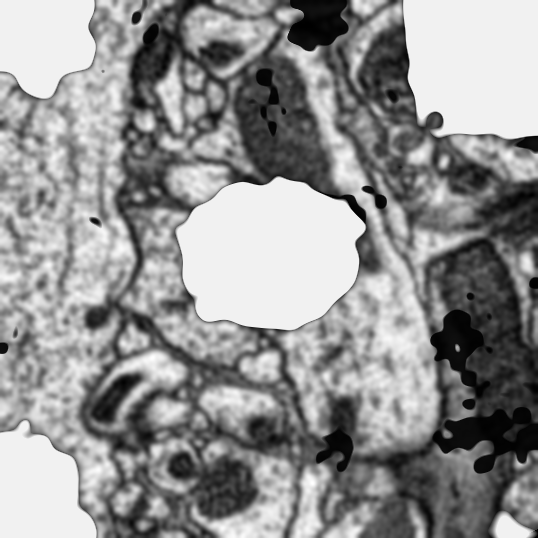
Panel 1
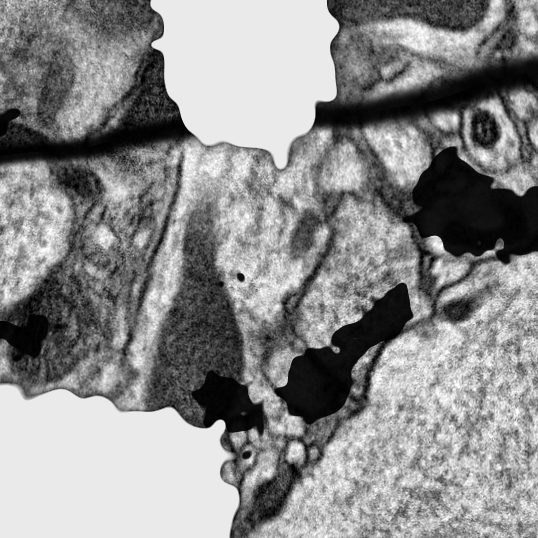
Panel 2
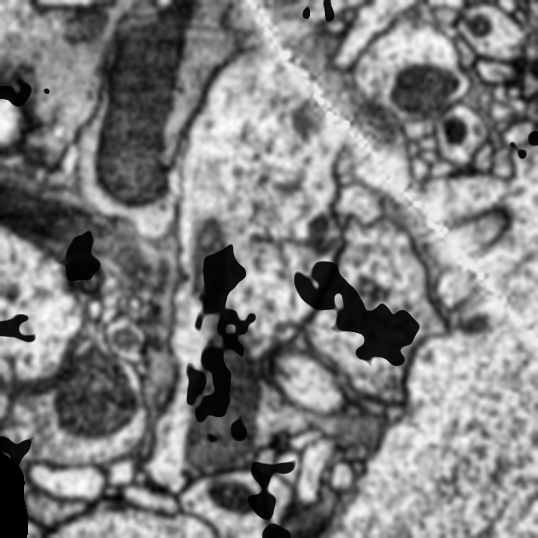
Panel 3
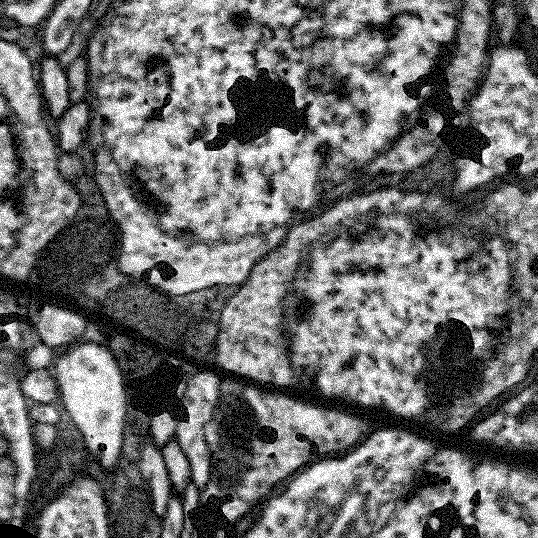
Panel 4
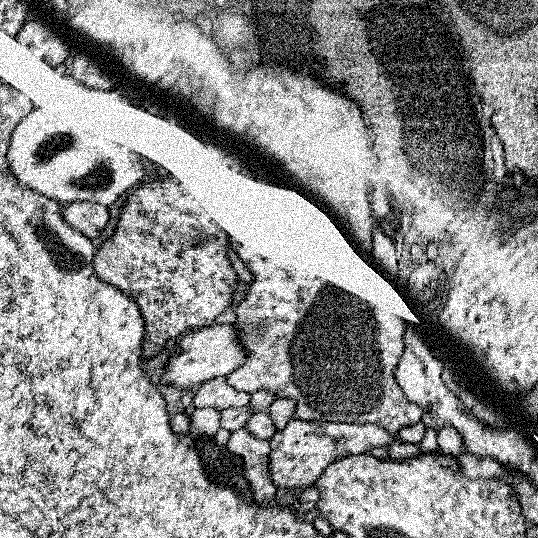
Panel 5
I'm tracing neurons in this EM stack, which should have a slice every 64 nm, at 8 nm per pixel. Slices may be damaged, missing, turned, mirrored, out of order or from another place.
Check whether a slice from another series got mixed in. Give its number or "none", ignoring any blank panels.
4

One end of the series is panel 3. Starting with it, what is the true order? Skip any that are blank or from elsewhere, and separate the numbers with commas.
3, 1, 2, 5

